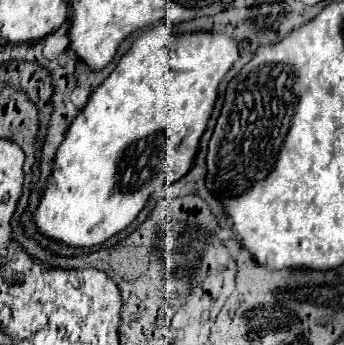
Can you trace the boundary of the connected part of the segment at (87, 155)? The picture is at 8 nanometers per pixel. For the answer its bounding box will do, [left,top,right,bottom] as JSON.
[34,26,238,246]

